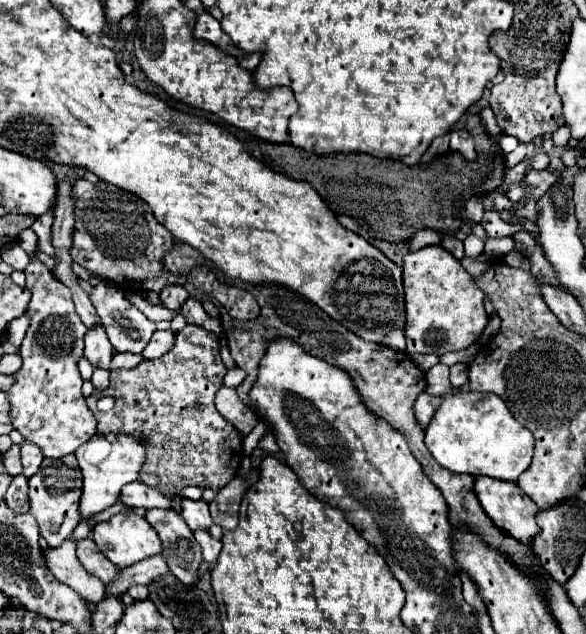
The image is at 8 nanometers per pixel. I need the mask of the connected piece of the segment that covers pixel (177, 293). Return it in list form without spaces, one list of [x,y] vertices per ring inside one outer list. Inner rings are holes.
[[[167,285],[167,287],[159,293],[159,297],[161,297],[161,301],[163,301],[165,307],[177,311],[177,309],[181,307],[181,303],[189,297],[189,293],[187,293],[185,287],[181,287],[181,285]]]

